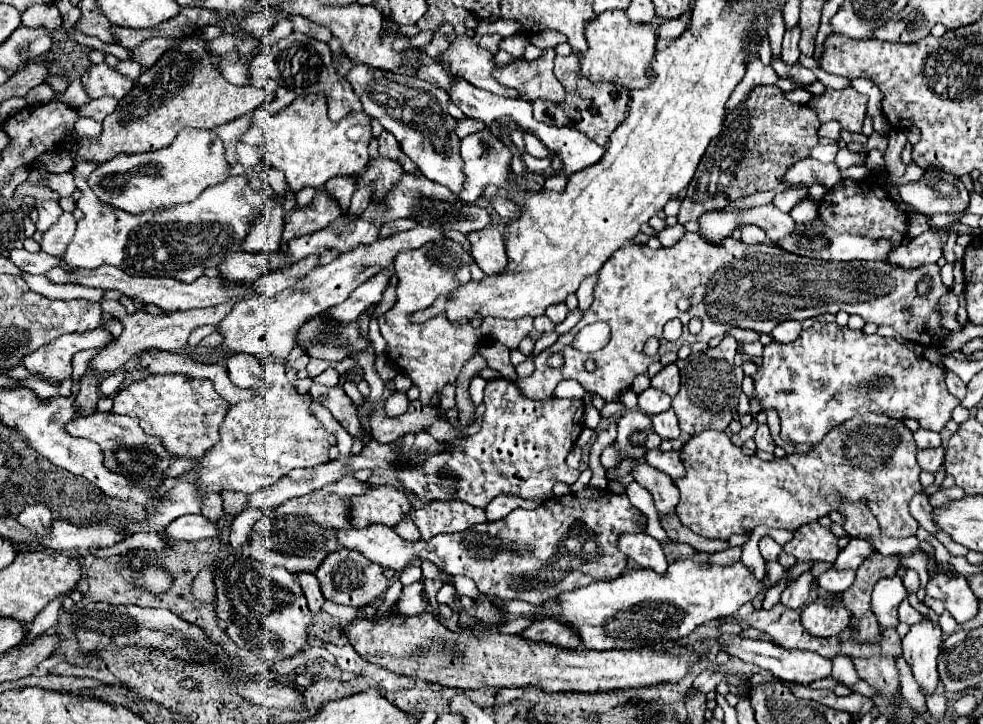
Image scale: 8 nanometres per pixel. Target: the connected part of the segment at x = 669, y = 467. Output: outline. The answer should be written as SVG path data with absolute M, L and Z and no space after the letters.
M653 448L645 454L645 460L647 464L651 464L655 470L659 472L665 472L669 478L677 480L681 478L681 474L685 474L685 468L679 460L679 454L675 450L671 452L661 452L661 448Z

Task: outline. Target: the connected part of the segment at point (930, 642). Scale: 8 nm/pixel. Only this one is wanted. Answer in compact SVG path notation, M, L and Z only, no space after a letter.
M923 618L913 624L909 634L903 638L903 658L909 662L921 692L933 694L939 682L937 656L941 646L941 628L931 618Z

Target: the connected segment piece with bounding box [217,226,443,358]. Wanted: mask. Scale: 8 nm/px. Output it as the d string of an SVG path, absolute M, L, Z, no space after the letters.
M415 226L413 230L393 234L389 238L379 238L377 242L363 246L361 250L351 250L349 254L341 254L339 258L335 258L331 264L327 264L323 268L313 268L305 278L297 280L295 286L279 292L273 298L255 296L251 300L237 302L233 312L227 318L223 318L221 324L217 326L217 332L221 332L225 336L223 346L245 352L245 354L269 352L277 358L285 358L295 348L295 336L303 322L341 304L357 286L367 282L379 270L387 268L395 260L399 250L421 248L423 244L427 244L435 238L443 238L443 234L437 228Z

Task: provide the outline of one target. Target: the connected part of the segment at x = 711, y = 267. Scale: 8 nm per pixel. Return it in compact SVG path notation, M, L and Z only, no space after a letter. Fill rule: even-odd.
M685 232L671 248L651 250L649 246L625 244L613 252L599 270L595 300L577 326L535 356L535 372L529 378L517 380L517 386L529 398L549 398L561 380L573 378L587 392L599 394L605 402L617 402L637 374L647 372L647 366L659 360L661 354L679 350L685 342L711 342L713 338L723 338L729 328L747 328L759 334L769 334L785 320L801 322L805 318L827 312L837 314L841 310L847 314L859 314L865 322L877 326L893 326L911 342L925 346L929 346L929 342L939 344L949 334L941 328L941 314L937 308L937 302L945 292L949 292L949 288L943 286L937 264L923 266L923 270L897 270L887 262L821 262L789 254L775 244L745 246L739 240L729 238L725 246L709 246L709 242L693 232ZM925 278L931 280L931 290L925 296L919 296L917 284ZM679 298L687 298L693 308L689 312L679 312ZM693 316L703 322L703 328L695 338L687 328ZM673 318L683 322L683 334L679 340L669 342L663 338L663 326ZM593 320L603 320L611 326L611 342L595 354L581 354L571 342L575 334ZM649 338L659 340L659 352L655 356L643 352ZM553 352L563 352L565 366L561 370L553 370L545 362ZM587 358L593 358L597 364L593 374L583 370Z

